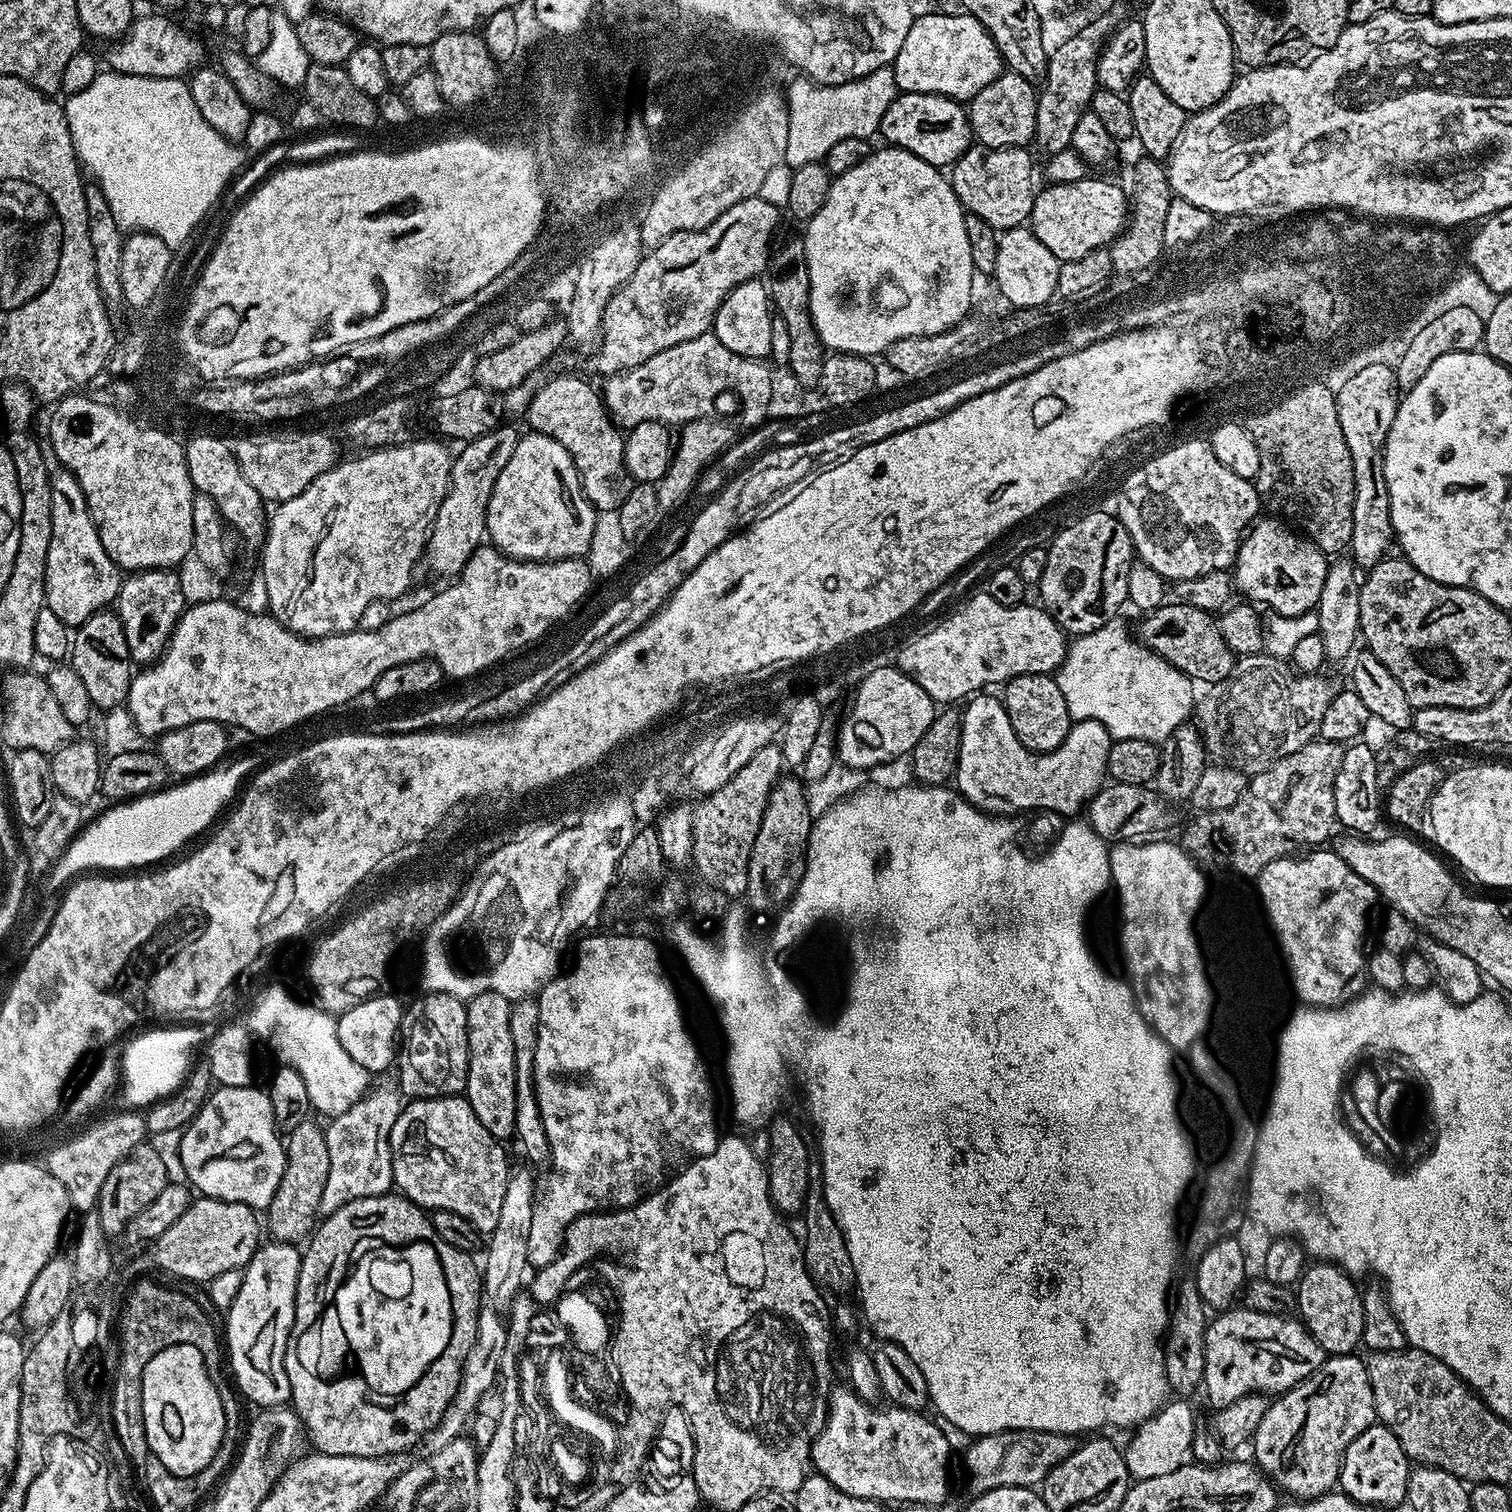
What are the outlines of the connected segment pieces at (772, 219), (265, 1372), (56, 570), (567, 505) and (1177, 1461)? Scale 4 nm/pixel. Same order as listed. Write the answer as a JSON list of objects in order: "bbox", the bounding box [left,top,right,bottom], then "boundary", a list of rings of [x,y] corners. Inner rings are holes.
[{"bbox":[591,194,780,378],"boundary":[[[757,194],[746,198],[742,202],[734,202],[734,206],[730,206],[730,210],[726,210],[726,214],[722,214],[717,220],[710,222],[710,226],[706,226],[702,230],[694,230],[693,232],[670,234],[670,238],[666,238],[666,242],[662,242],[658,247],[643,253],[638,262],[637,269],[634,270],[634,274],[630,275],[629,280],[610,298],[609,304],[604,310],[598,347],[591,357],[593,359],[592,364],[601,372],[601,377],[607,378],[616,375],[617,372],[630,370],[634,366],[642,366],[642,362],[646,362],[646,358],[654,358],[654,354],[662,354],[662,350],[670,350],[670,346],[678,346],[678,342],[686,342],[690,338],[698,338],[703,332],[709,331],[713,327],[718,306],[727,298],[730,290],[742,286],[742,282],[755,280],[767,273],[768,262],[772,259],[774,251],[772,239],[775,238],[776,227],[780,224],[780,212],[770,201],[763,200],[762,197],[763,195]]]},{"bbox":[226,1242,302,1409],"boundary":[[[264,1242],[257,1247],[250,1262],[244,1265],[242,1290],[238,1290],[238,1298],[234,1298],[234,1306],[226,1313],[228,1319],[228,1340],[226,1336],[226,1356],[232,1359],[230,1376],[245,1401],[257,1404],[257,1409],[279,1408],[292,1399],[290,1378],[286,1378],[286,1350],[290,1330],[294,1326],[294,1310],[296,1309],[296,1287],[300,1273],[302,1252],[292,1242]]]},{"bbox":[44,471,122,626],"boundary":[[[59,471],[51,473],[50,514],[54,514],[54,534],[50,538],[50,554],[46,554],[44,602],[64,624],[78,626],[115,601],[120,592],[122,572],[106,554],[102,538],[98,538],[82,486],[78,486],[72,472]]]},{"bbox":[487,431,598,560],"boundary":[[[525,431],[488,499],[487,539],[511,560],[574,560],[587,557],[598,515],[584,496],[570,454],[553,438]]]},{"bbox":[1123,1398,1198,1481],"boundary":[[[1184,1398],[1173,1399],[1165,1403],[1155,1415],[1137,1425],[1136,1434],[1123,1449],[1127,1470],[1135,1481],[1170,1474],[1171,1471],[1178,1470],[1179,1466],[1193,1461],[1192,1444],[1198,1429],[1189,1404],[1191,1403]]]}]

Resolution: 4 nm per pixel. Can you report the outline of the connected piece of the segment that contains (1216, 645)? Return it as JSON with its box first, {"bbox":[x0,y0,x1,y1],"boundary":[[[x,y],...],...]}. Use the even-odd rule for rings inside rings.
{"bbox":[1138,602,1238,686],"boundary":[[[1165,602],[1161,608],[1156,608],[1143,617],[1140,633],[1138,632],[1140,643],[1173,664],[1178,671],[1185,672],[1193,682],[1201,680],[1204,686],[1211,686],[1224,680],[1232,672],[1238,657],[1220,633],[1217,617],[1192,605],[1173,603]]]}

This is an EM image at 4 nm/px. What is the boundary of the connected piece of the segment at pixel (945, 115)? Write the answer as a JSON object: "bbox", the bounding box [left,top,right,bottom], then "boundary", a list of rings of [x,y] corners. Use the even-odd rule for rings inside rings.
{"bbox":[879,92,974,170],"boundary":[[[900,92],[896,95],[886,114],[882,114],[879,135],[885,136],[888,139],[885,141],[891,147],[906,150],[941,170],[955,164],[956,159],[974,144],[968,109],[961,101],[951,96],[917,92]]]}

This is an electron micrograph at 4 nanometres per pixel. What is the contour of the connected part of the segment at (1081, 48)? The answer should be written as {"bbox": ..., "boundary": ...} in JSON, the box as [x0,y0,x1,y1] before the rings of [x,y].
{"bbox":[1035,8,1126,154],"boundary":[[[1112,8],[1100,17],[1089,19],[1080,32],[1074,34],[1054,53],[1048,54],[1048,76],[1036,97],[1038,114],[1036,115],[1035,147],[1045,148],[1048,154],[1071,149],[1074,126],[1078,126],[1078,118],[1089,111],[1092,96],[1096,93],[1098,74],[1098,58],[1104,41],[1112,35],[1125,19],[1126,13],[1120,8]]]}

